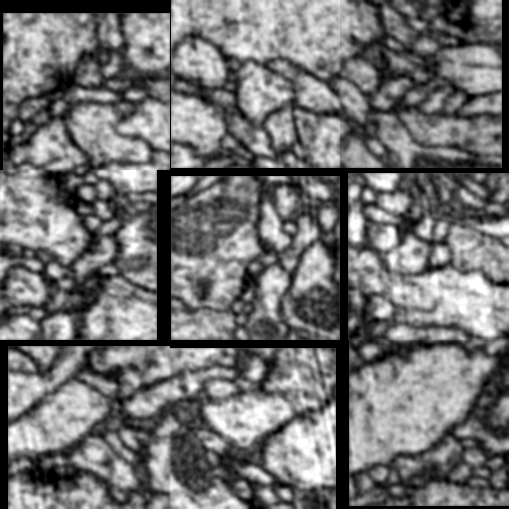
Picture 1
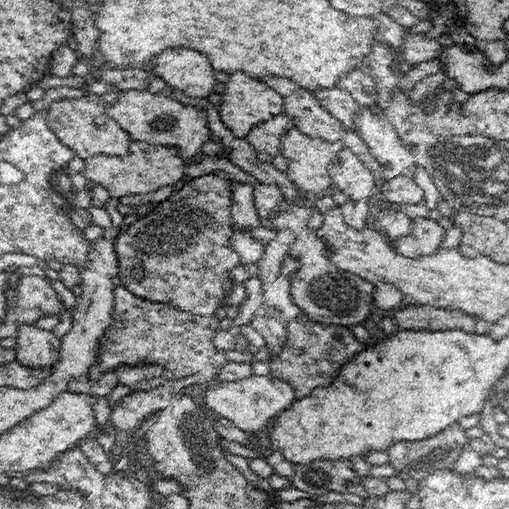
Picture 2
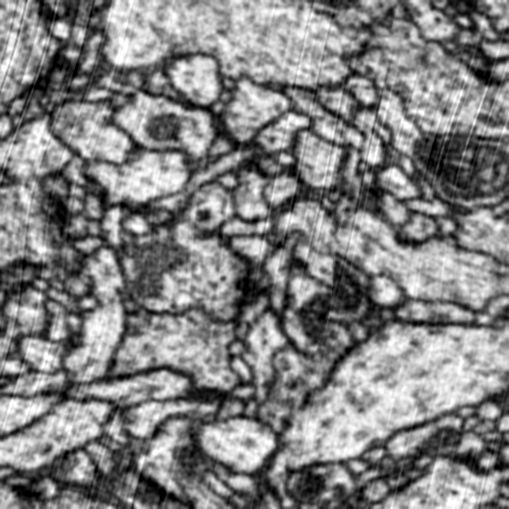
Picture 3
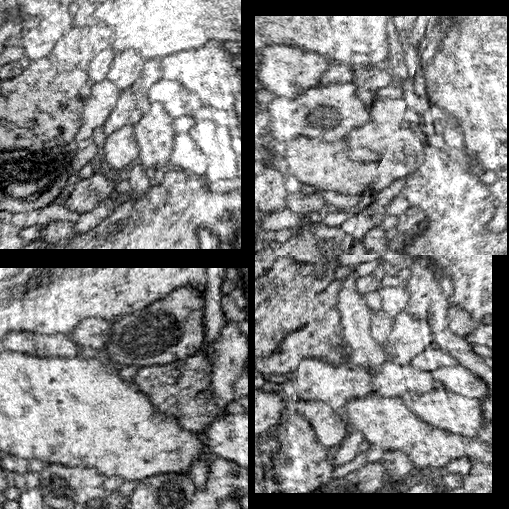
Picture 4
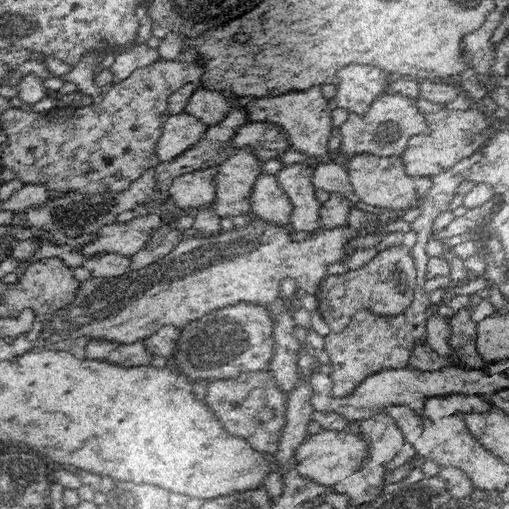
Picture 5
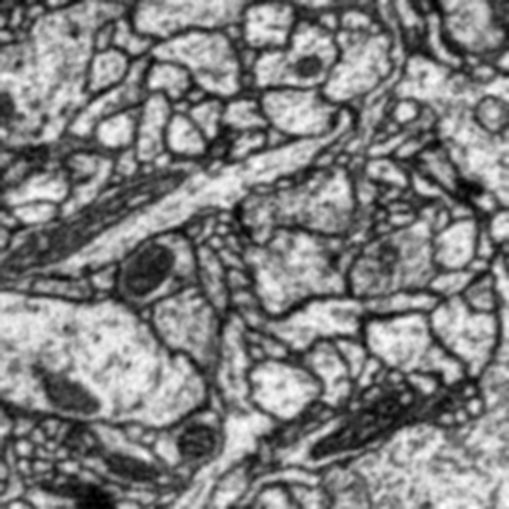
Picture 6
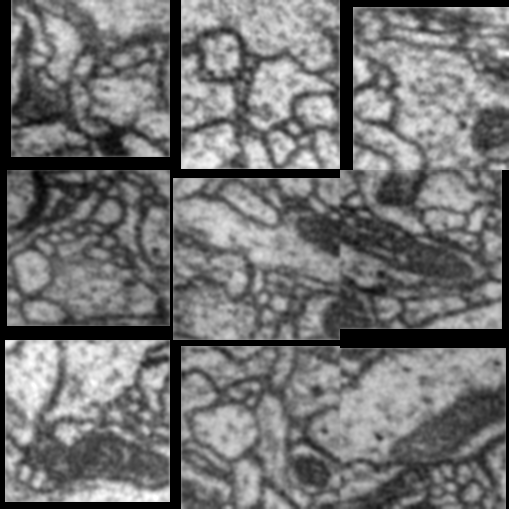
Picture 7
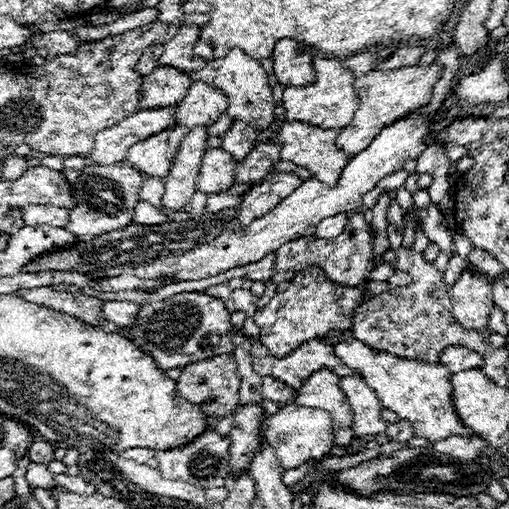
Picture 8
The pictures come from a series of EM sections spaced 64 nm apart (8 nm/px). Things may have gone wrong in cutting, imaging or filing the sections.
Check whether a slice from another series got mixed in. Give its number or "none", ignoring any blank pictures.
none

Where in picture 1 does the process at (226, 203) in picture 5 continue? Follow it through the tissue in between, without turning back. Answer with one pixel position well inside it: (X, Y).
(321, 136)

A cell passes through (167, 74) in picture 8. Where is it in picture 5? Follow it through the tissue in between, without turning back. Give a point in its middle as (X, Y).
(181, 131)

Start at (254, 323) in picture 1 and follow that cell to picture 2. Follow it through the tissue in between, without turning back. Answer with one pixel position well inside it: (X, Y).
(272, 309)

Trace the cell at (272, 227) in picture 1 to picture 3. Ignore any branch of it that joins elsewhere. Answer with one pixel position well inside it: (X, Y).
(249, 193)

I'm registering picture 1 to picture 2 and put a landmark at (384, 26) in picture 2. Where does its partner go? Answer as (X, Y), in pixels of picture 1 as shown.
(386, 18)

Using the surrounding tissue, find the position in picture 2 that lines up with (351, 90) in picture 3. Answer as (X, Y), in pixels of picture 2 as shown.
(348, 84)

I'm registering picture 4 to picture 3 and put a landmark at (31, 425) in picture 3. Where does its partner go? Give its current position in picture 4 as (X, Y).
(430, 424)

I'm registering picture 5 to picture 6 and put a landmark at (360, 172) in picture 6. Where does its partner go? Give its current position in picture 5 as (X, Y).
(422, 256)

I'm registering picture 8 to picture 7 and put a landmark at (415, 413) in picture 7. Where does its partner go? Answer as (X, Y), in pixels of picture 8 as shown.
(93, 395)

